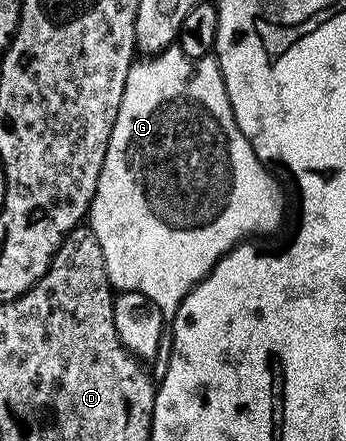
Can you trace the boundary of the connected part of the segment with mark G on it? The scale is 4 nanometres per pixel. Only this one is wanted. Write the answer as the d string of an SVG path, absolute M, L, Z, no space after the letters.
M176 45L158 51L152 57L141 57L134 62L127 73L127 85L123 89L123 101L119 105L119 117L115 117L115 125L111 129L111 137L107 145L107 157L103 161L103 169L99 177L99 185L95 189L93 204L89 206L87 226L99 237L99 245L103 249L103 261L107 265L109 285L114 292L138 291L143 293L167 317L177 312L183 297L197 284L200 279L208 275L230 249L238 243L246 242L250 237L265 237L268 231L273 231L282 223L287 215L287 195L282 184L275 178L274 172L259 161L255 149L243 137L233 120L233 110L227 97L225 82L216 58L189 59Z

